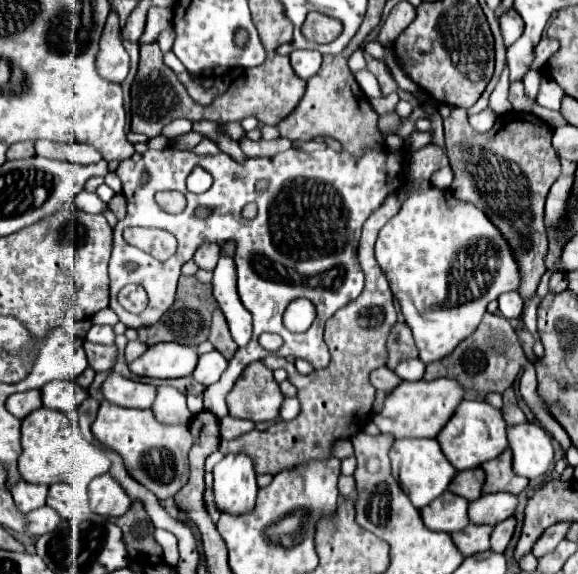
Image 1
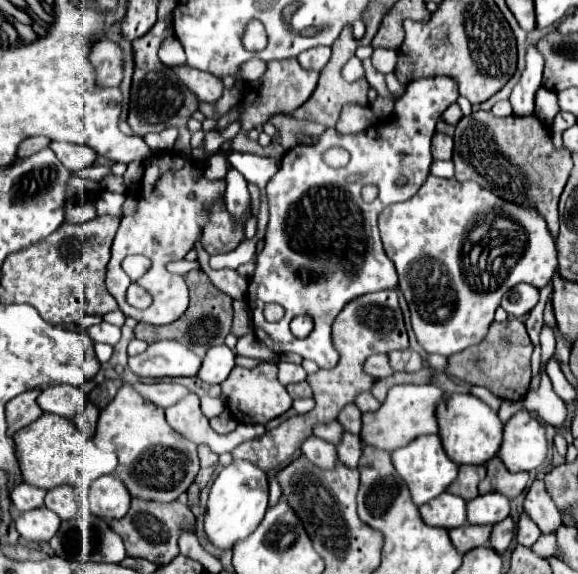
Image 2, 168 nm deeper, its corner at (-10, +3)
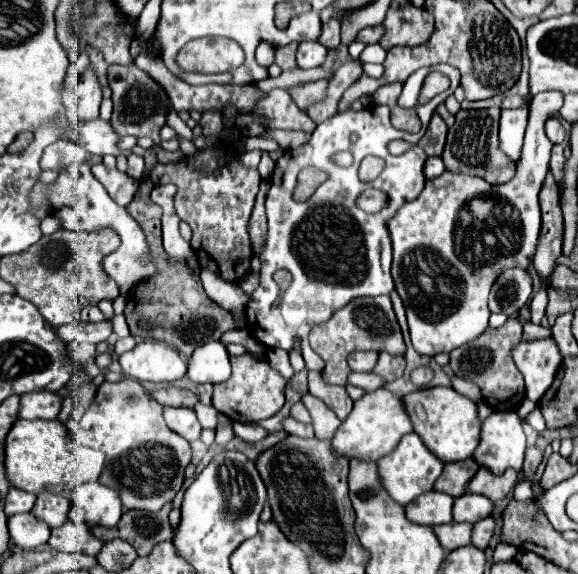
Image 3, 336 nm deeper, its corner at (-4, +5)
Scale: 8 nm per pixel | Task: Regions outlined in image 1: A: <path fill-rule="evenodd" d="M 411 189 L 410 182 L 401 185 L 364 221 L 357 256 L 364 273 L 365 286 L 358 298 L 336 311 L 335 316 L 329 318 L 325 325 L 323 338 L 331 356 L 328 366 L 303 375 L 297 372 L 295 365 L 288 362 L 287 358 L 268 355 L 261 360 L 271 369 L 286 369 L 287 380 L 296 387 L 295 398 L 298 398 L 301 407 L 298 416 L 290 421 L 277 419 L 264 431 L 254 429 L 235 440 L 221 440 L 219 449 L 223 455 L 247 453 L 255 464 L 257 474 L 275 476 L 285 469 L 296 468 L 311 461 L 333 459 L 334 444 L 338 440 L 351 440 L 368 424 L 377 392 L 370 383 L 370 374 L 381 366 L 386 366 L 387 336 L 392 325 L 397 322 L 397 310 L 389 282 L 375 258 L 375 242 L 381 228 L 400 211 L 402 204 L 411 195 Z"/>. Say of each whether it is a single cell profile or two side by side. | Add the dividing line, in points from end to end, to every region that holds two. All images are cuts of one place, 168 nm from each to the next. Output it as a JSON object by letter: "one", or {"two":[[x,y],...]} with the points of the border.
{"A":"one"}

